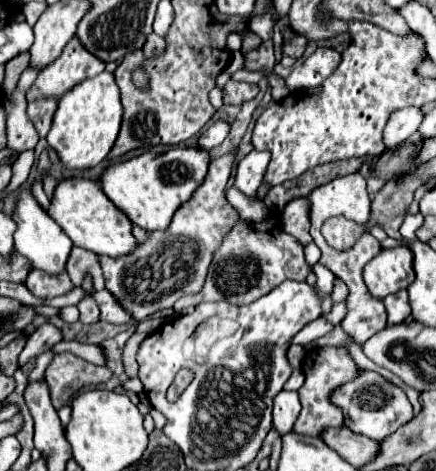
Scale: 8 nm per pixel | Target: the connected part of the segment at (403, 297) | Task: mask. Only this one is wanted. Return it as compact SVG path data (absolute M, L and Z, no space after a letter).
M406 289L398 291L398 293L392 293L390 297L384 297L384 305L386 305L386 311L388 311L388 325L402 323L410 315Z

